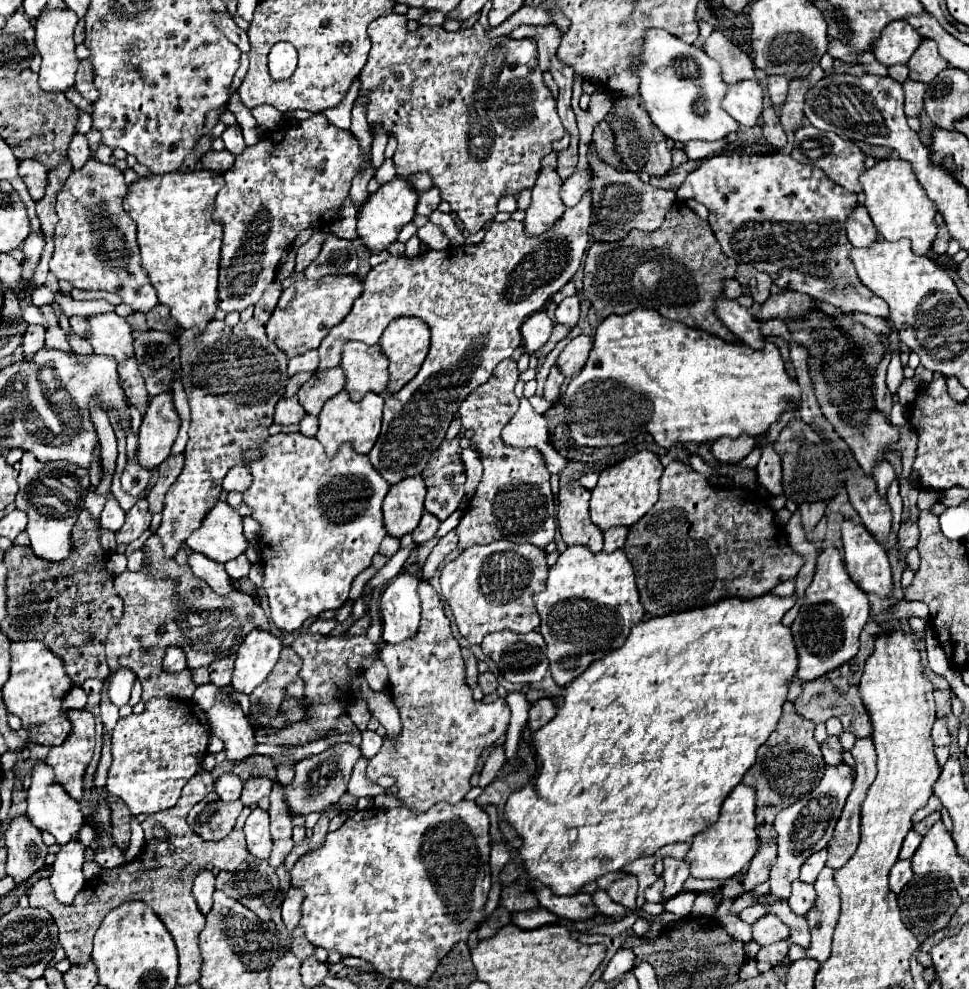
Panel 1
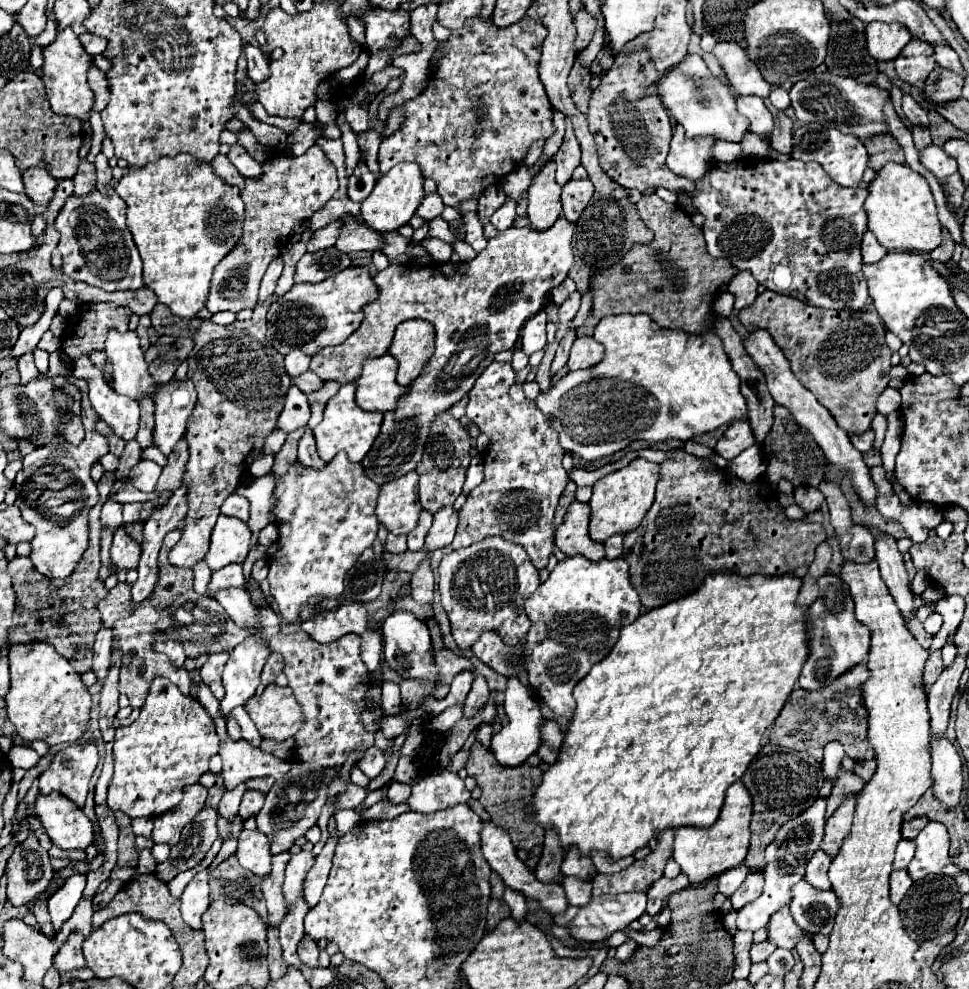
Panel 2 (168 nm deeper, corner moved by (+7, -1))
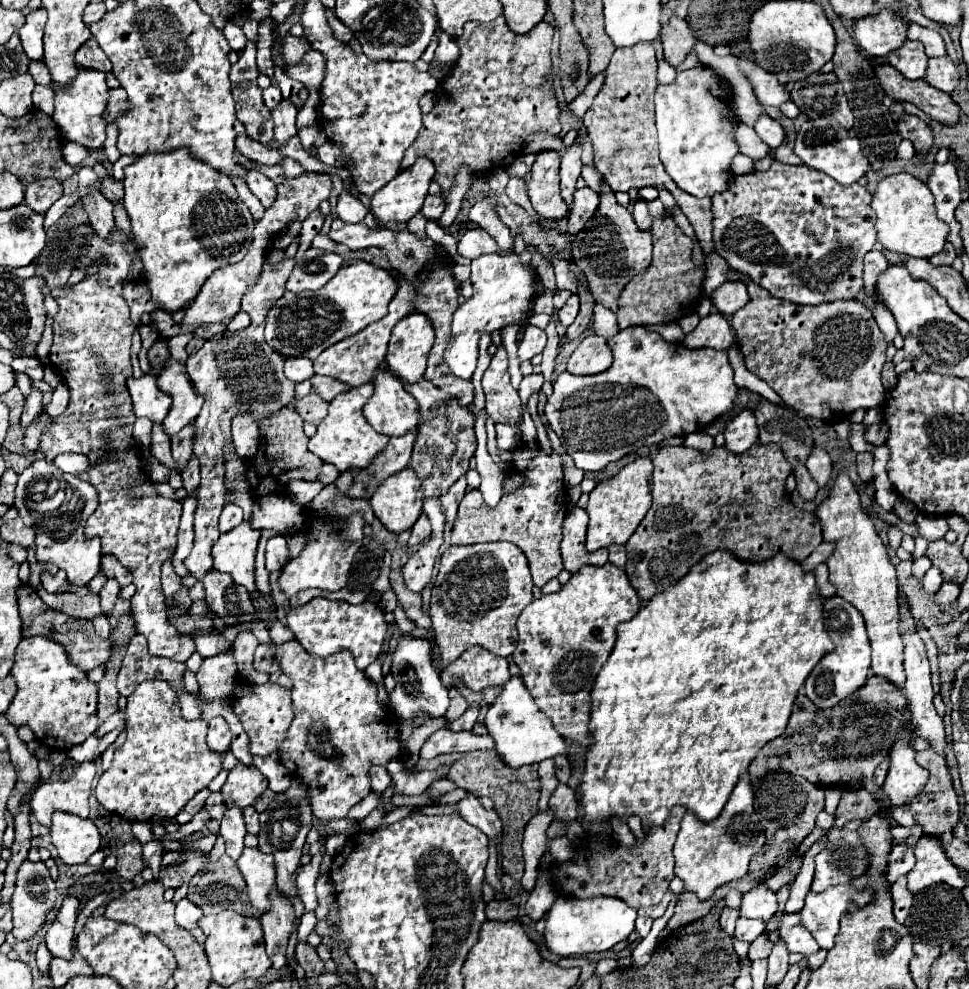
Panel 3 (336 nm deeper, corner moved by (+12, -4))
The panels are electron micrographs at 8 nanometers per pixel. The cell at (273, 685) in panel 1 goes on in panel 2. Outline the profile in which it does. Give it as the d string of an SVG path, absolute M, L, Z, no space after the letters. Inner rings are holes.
M270 654L268 662L264 664L264 672L262 672L262 684L270 684L276 680L276 676L282 672L284 668L284 660L280 654Z

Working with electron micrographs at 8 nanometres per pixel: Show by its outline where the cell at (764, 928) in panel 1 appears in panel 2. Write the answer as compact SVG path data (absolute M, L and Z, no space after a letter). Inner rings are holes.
M782 906L776 914L772 914L770 924L768 924L770 942L776 942L776 946L780 946L780 948L794 950L796 942L800 942L800 938L810 938L810 934L800 930L800 926L794 922L788 906Z

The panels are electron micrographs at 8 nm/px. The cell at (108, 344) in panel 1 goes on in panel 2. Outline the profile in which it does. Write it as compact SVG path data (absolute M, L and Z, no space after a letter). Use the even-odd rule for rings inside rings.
M110 330L106 340L106 356L114 368L112 390L116 394L128 396L132 400L154 396L158 386L148 372L148 364L144 360L136 332L120 334L116 330Z

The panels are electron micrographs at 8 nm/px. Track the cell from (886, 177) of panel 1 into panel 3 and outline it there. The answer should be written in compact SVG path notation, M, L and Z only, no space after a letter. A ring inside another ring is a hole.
M897 173L881 179L873 193L871 209L877 213L877 241L885 251L929 259L931 255L939 253L947 241L949 225L935 215L929 187L909 173Z

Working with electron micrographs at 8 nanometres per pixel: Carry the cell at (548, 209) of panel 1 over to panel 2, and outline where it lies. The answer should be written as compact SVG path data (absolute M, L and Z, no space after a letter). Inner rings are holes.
M554 160L546 162L542 170L534 176L532 186L528 188L528 220L534 230L548 230L556 218L562 214L560 186L554 180L556 164Z

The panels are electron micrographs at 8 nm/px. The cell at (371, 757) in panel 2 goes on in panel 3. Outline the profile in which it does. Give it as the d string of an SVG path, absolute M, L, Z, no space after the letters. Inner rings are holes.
M371 765L369 779L371 779L371 789L377 791L377 793L385 791L387 785L391 783L391 775L387 773L387 769L383 765Z

